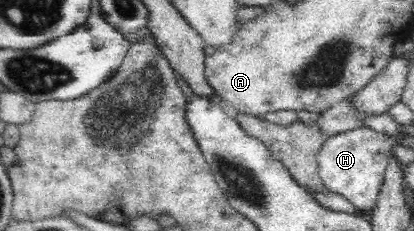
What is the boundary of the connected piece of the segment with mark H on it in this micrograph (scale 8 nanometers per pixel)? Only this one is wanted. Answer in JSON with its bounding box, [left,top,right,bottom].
[316,127,397,211]

